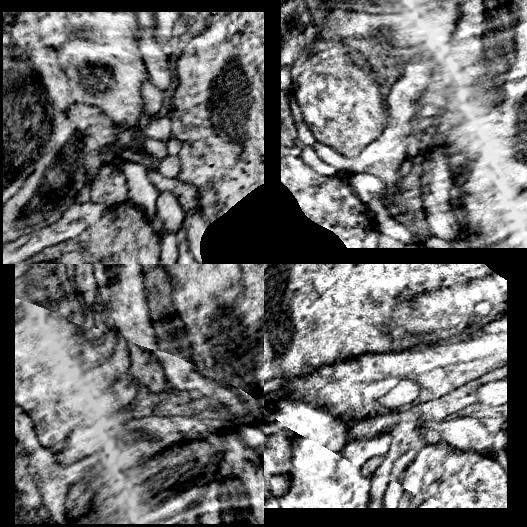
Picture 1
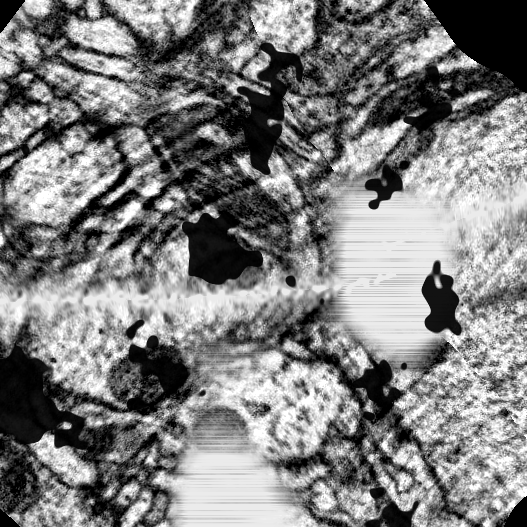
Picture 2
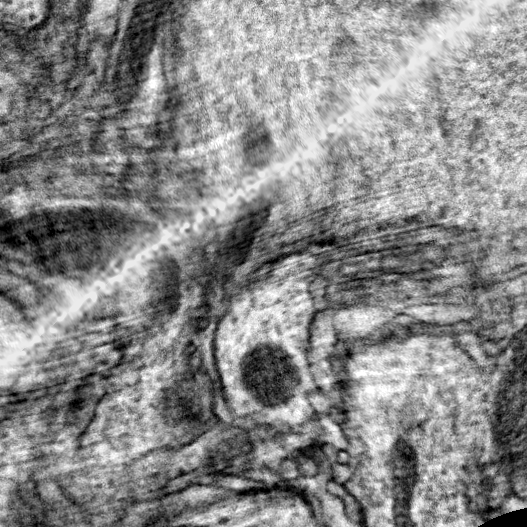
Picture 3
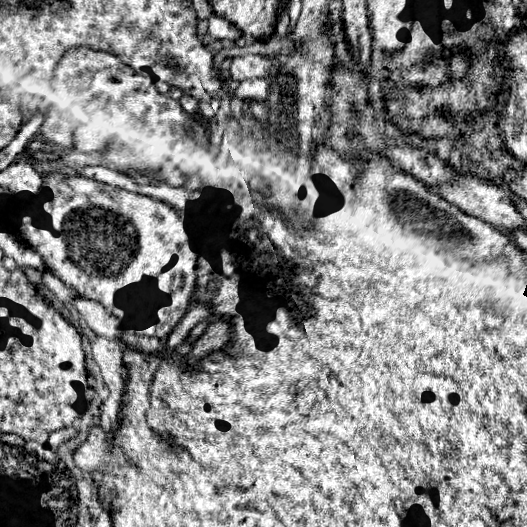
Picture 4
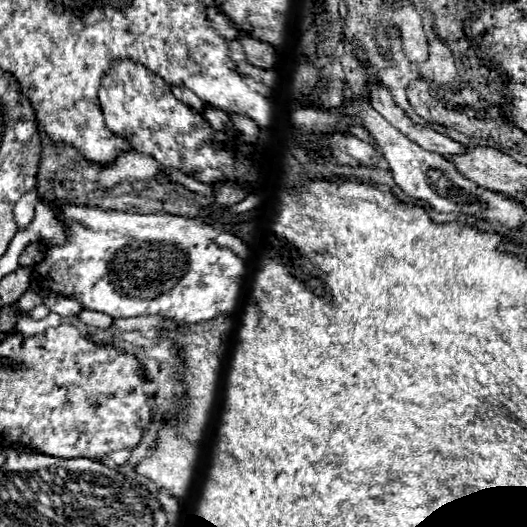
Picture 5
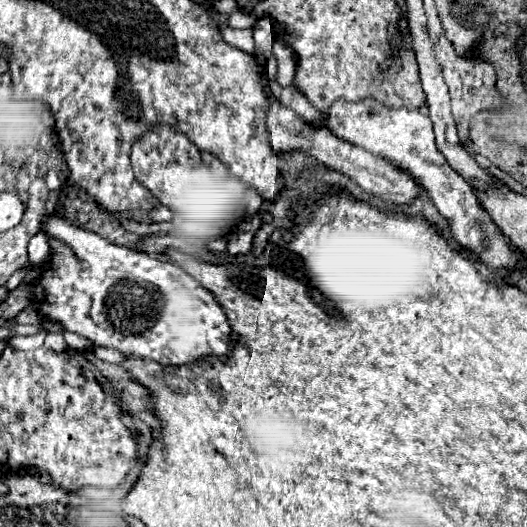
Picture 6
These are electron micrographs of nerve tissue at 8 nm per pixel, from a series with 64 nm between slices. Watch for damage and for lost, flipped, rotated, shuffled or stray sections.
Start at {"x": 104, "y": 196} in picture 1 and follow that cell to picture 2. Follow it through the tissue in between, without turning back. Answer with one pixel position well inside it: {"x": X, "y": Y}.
{"x": 125, "y": 497}

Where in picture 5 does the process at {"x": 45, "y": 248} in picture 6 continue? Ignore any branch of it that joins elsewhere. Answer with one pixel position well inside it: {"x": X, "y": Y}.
{"x": 24, "y": 211}

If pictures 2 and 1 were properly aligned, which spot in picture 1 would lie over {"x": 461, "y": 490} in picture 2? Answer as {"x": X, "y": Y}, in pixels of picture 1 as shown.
{"x": 451, "y": 333}

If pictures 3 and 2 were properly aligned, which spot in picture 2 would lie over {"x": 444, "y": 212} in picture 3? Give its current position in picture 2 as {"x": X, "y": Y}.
{"x": 440, "y": 458}

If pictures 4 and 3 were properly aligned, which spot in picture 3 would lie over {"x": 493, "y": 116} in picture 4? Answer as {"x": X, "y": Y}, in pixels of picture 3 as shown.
{"x": 22, "y": 42}

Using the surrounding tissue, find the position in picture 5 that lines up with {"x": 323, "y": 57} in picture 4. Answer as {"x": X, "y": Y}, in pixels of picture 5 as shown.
{"x": 349, "y": 74}

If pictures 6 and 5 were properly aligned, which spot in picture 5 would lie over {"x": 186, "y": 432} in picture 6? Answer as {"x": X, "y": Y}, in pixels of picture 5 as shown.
{"x": 196, "y": 387}

